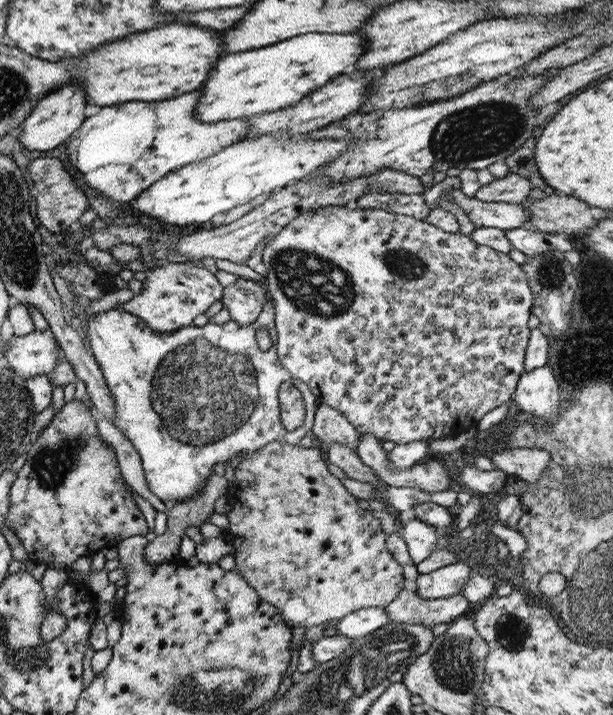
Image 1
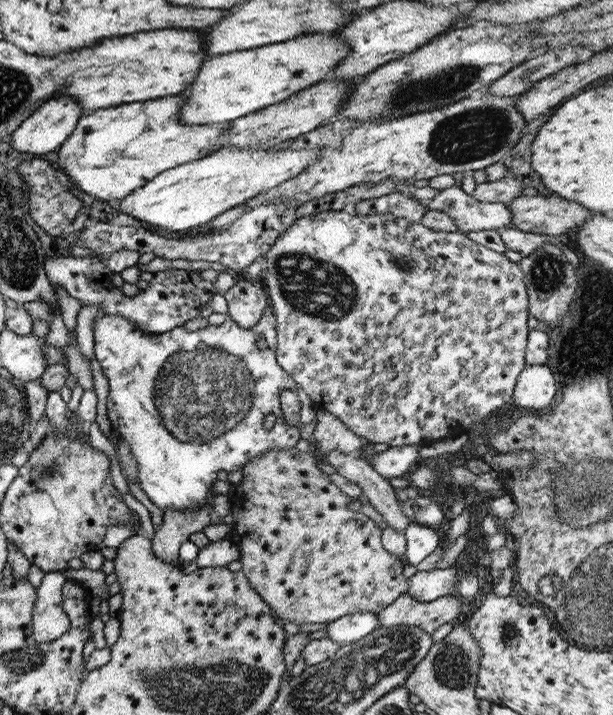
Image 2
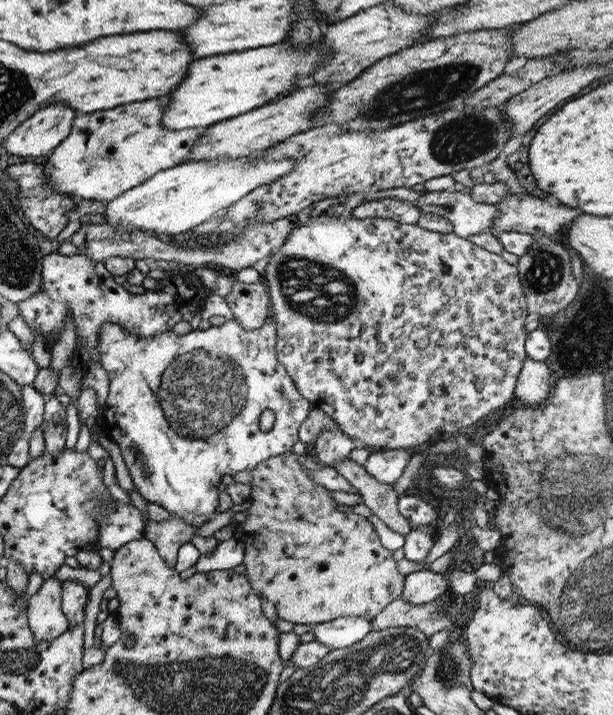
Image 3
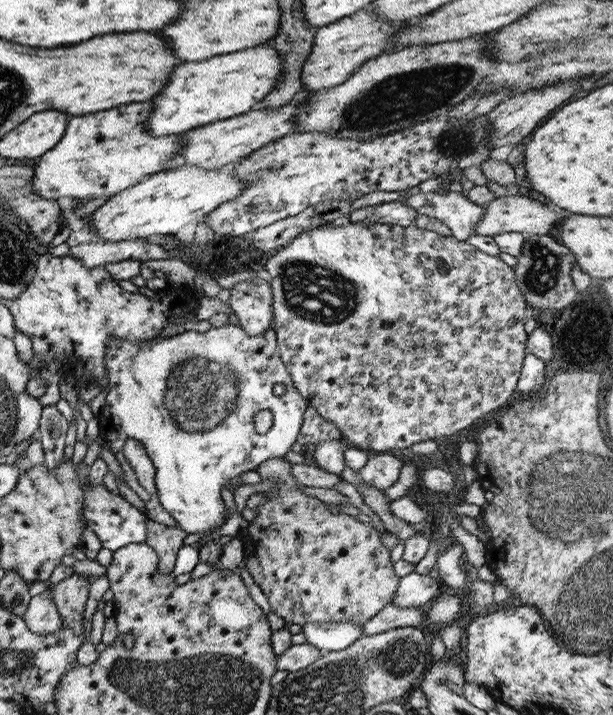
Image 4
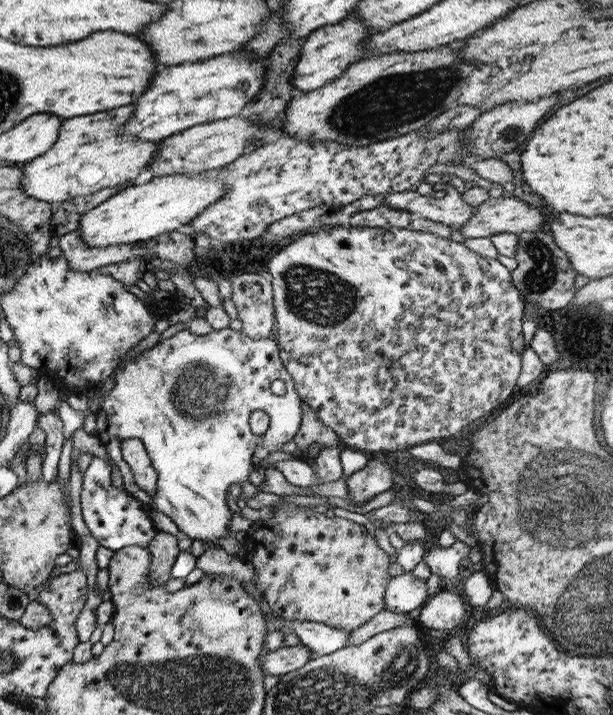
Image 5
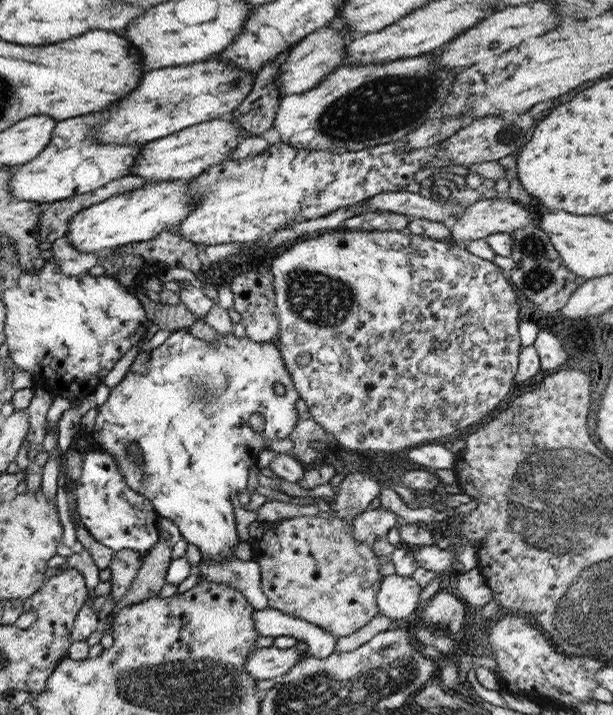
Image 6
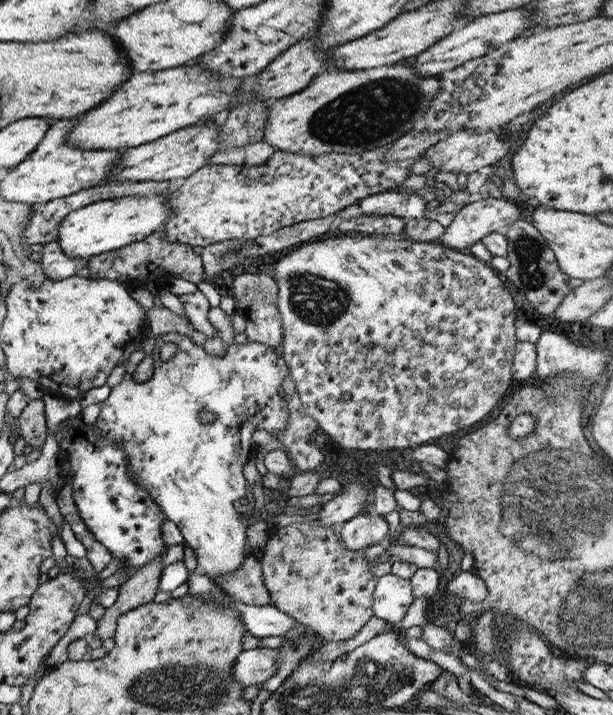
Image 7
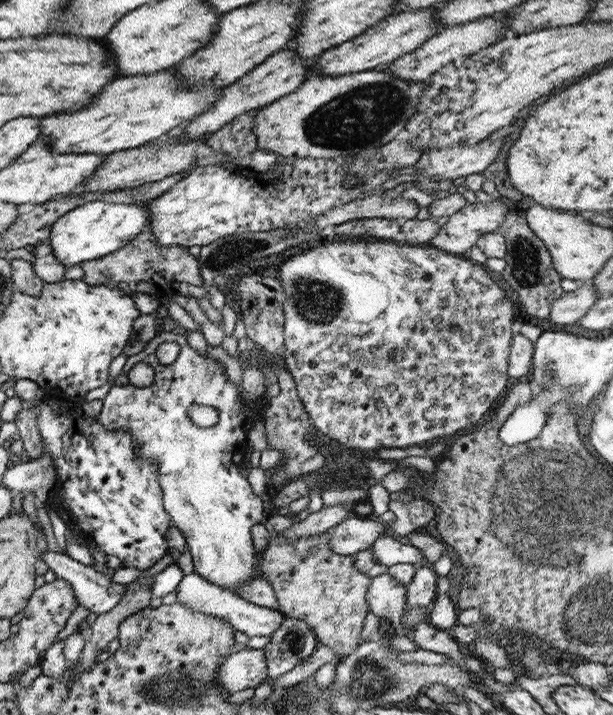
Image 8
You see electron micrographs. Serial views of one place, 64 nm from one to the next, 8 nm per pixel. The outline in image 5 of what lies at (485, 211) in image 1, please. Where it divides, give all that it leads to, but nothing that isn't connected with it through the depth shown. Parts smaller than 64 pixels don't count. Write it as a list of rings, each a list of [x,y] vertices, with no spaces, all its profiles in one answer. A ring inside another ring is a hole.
[[[415,190],[401,192],[388,192],[380,206],[389,206],[395,210],[405,210],[413,217],[421,217],[433,222],[447,225],[452,233],[449,238],[455,242],[462,243],[464,236],[458,229],[465,224],[473,215],[475,207],[465,205],[460,194],[456,190],[434,196],[421,195]]]

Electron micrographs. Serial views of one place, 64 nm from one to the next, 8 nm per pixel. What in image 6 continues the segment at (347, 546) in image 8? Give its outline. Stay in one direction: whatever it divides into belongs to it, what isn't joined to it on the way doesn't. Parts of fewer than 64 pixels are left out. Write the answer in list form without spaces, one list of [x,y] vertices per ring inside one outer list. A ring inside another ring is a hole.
[[[381,507],[371,510],[363,510],[360,515],[349,520],[352,526],[352,535],[356,541],[368,540],[369,538],[374,539],[381,537],[383,534],[387,534],[393,525],[400,521],[400,517]]]

